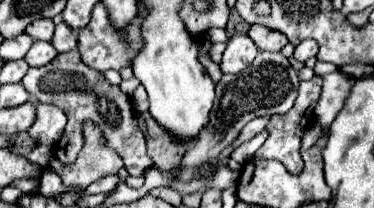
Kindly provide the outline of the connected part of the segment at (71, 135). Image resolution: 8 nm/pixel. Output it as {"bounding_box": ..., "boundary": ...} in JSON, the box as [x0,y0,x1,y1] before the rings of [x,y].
{"bounding_box":[21,50,153,176],"boundary":[[[71,50],[67,54],[57,54],[55,60],[51,60],[49,64],[45,64],[41,68],[29,68],[27,74],[23,76],[21,84],[35,100],[39,100],[43,104],[55,104],[67,116],[65,132],[63,132],[59,144],[55,144],[55,148],[53,148],[55,158],[71,160],[71,164],[73,164],[83,146],[81,124],[85,120],[93,120],[97,126],[101,126],[101,130],[107,138],[107,144],[111,148],[115,148],[117,154],[123,158],[125,168],[131,176],[143,176],[145,170],[153,166],[153,160],[145,152],[145,136],[139,128],[137,112],[133,110],[131,98],[127,94],[123,94],[119,86],[111,86],[101,72],[85,66],[79,58],[77,50]]]}

